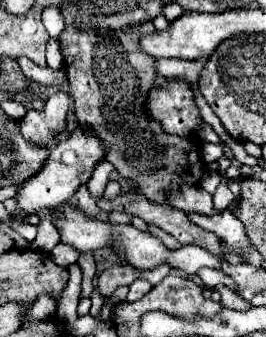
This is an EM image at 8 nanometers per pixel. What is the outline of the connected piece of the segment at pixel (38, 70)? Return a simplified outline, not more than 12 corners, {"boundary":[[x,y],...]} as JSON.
{"boundary":[[26,55],[18,65],[26,77],[46,87],[64,87],[64,71],[34,65]]}

